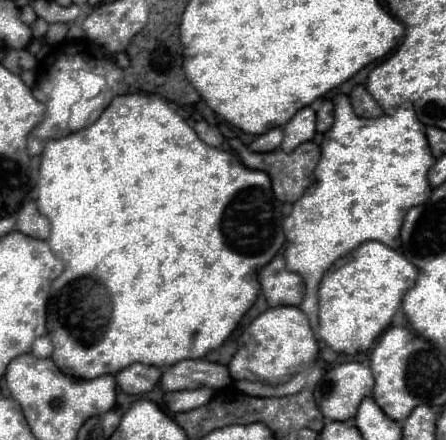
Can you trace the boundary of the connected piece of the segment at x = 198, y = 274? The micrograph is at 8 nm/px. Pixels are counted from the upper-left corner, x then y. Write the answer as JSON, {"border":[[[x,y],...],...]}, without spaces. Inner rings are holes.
{"border":[[[155,94],[117,96],[95,124],[73,132],[67,138],[49,140],[41,154],[37,192],[37,208],[51,222],[51,236],[47,240],[47,246],[51,246],[51,252],[55,252],[55,256],[67,264],[63,274],[53,282],[51,298],[47,304],[47,330],[53,342],[51,360],[63,374],[75,378],[91,380],[103,374],[115,374],[135,362],[155,364],[157,368],[163,368],[185,358],[203,358],[209,352],[217,350],[237,328],[243,314],[253,306],[261,286],[259,270],[275,258],[285,242],[269,176],[261,170],[247,168],[235,152],[213,148],[201,142],[195,130],[177,112],[173,112],[165,100]]]}

